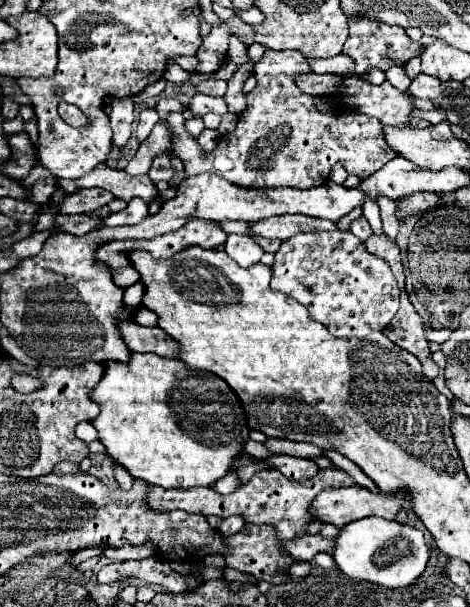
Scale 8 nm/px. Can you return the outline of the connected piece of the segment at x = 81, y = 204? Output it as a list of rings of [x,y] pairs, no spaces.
[[[81,188],[79,192],[69,194],[61,204],[59,212],[61,214],[91,214],[97,208],[109,204],[115,196],[103,188]]]

